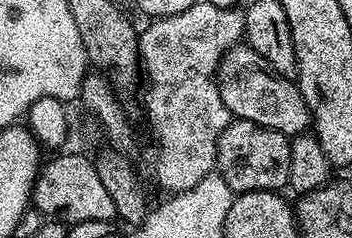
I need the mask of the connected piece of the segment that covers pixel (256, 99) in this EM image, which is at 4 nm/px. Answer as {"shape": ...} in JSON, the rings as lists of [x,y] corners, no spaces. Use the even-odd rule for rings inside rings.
{"shape":[[[238,43],[225,52],[225,58],[217,69],[217,86],[219,95],[223,95],[223,103],[227,103],[234,118],[259,123],[284,133],[290,139],[310,128],[309,108],[296,84],[269,68],[267,59],[250,49],[248,44]]]}

